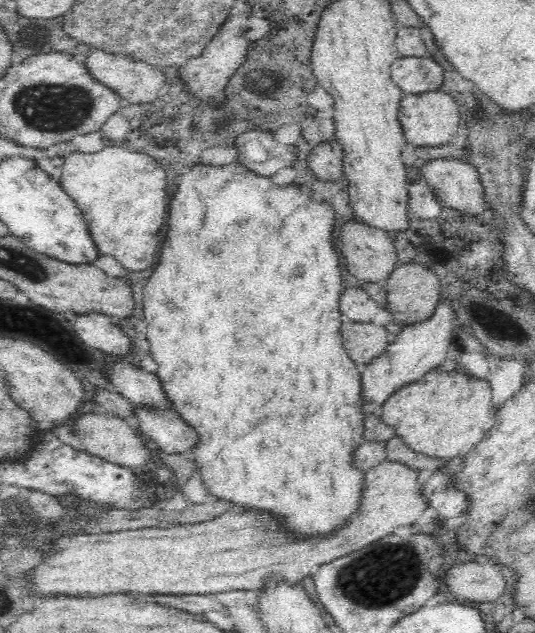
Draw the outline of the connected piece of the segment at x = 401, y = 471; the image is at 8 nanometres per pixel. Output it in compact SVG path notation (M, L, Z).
M383 459L381 463L377 463L373 467L366 470L366 478L364 483L364 497L361 507L355 516L352 517L348 524L345 524L341 531L337 532L335 536L329 536L325 540L289 540L289 536L281 536L281 532L277 532L277 528L273 525L273 520L269 520L269 516L265 516L263 512L229 512L222 513L219 517L214 517L209 521L202 521L193 524L174 524L173 526L163 528L141 528L134 530L123 530L119 532L102 532L97 534L66 534L55 542L55 551L53 553L45 553L39 551L37 565L33 565L33 569L25 569L21 571L21 591L25 592L25 595L31 596L33 600L49 599L55 596L71 596L71 597L99 597L99 596L112 596L113 594L131 594L137 593L137 595L143 596L180 596L189 594L218 594L221 592L232 592L235 590L257 590L259 593L263 589L267 588L269 584L287 584L289 586L299 584L303 581L304 577L307 577L309 573L316 571L320 565L332 562L333 560L339 559L347 555L349 552L363 549L376 541L379 541L382 537L393 534L396 527L403 527L404 525L412 525L415 523L423 511L430 507L427 494L423 492L423 485L417 483L417 477L419 477L420 470L415 470L412 466L410 467L404 461L389 461Z

